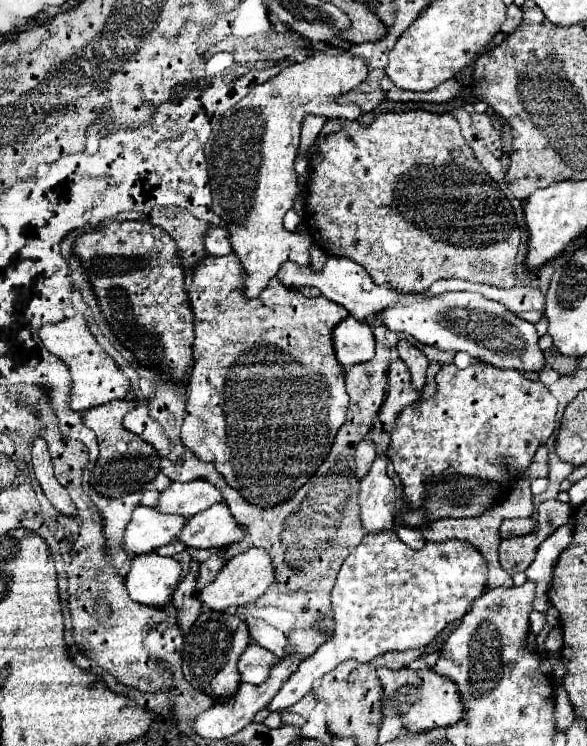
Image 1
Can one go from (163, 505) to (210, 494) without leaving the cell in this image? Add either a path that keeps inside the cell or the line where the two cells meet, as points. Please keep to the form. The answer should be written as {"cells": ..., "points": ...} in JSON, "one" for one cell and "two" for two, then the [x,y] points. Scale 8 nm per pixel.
{"cells":"one","points":[[188,494]]}

